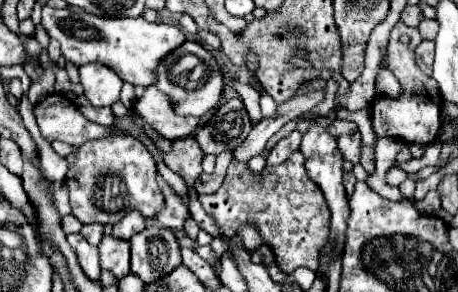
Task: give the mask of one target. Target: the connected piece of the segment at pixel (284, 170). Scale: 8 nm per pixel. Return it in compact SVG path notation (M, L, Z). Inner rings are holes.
M293 152L289 160L277 166L267 166L263 172L252 173L243 162L232 160L227 169L219 198L215 194L195 196L189 190L189 212L193 220L211 236L235 234L239 226L251 222L259 228L263 244L267 244L275 256L275 262L283 274L291 274L299 266L315 270L319 266L317 254L329 234L329 208L321 190L309 180L301 152ZM207 214L211 216L207 216ZM217 222L217 224L215 224ZM219 228L221 234L219 234Z

